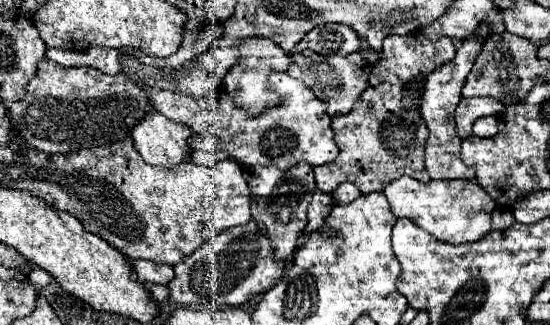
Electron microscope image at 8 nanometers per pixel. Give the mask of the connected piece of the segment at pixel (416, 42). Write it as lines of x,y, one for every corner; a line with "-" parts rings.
417,32
385,38
381,60
371,72
377,76
371,78
369,88
365,94
361,94
351,114
345,118
333,118
331,126
341,152
329,166
313,170
317,186
331,194
339,184
351,182
363,194
371,194
383,192
389,182
401,176
411,176
419,182
431,182
425,170
425,142
429,138
429,130
425,132
425,120
419,110
405,108
403,94
409,90
409,86
421,84
423,78
453,58
455,44
449,42
449,38
441,38
441,42
429,42

